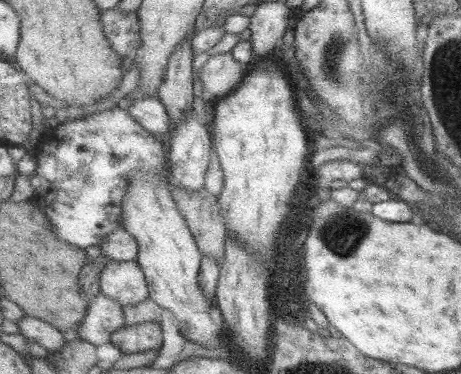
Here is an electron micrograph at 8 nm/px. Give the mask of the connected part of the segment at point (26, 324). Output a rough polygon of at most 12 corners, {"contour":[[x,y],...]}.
{"contour":[[26,315],[19,332],[46,350],[64,349],[71,336],[45,320]]}

